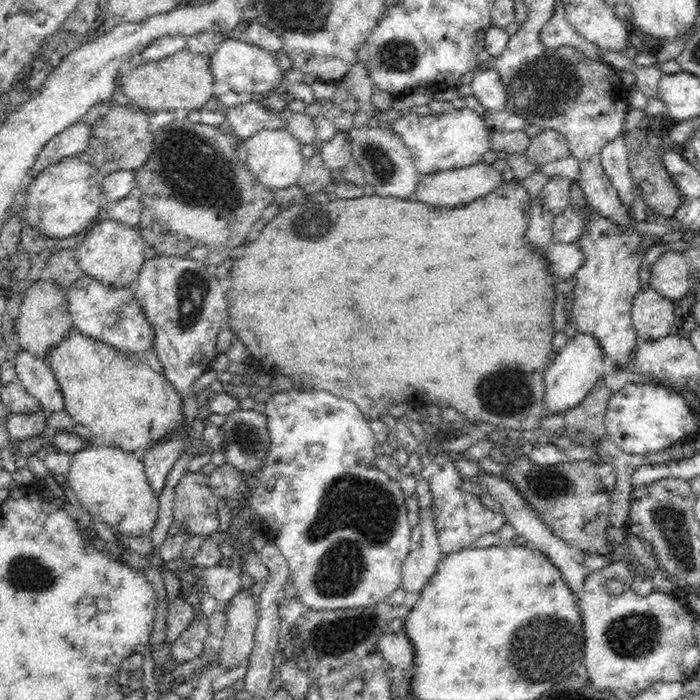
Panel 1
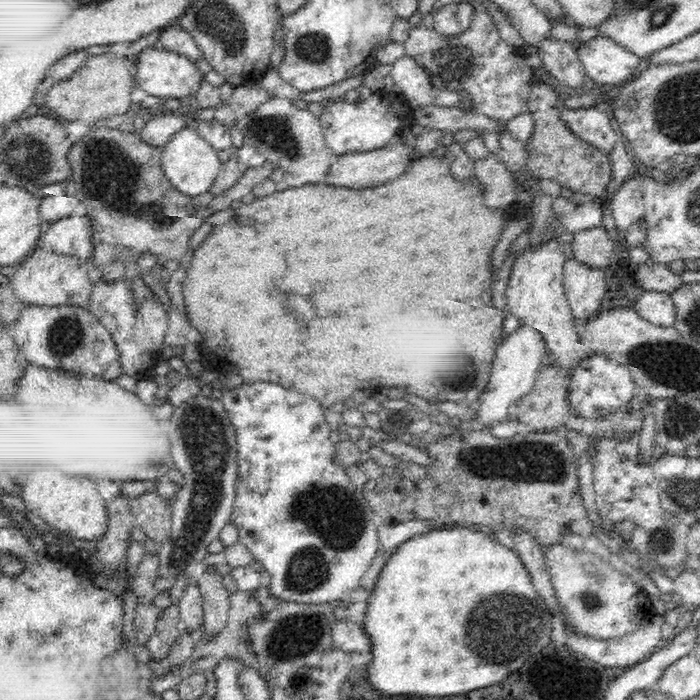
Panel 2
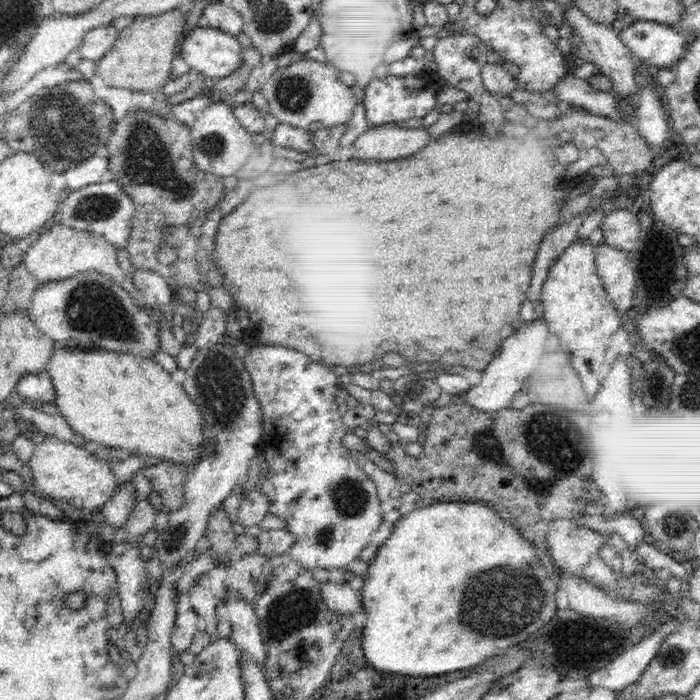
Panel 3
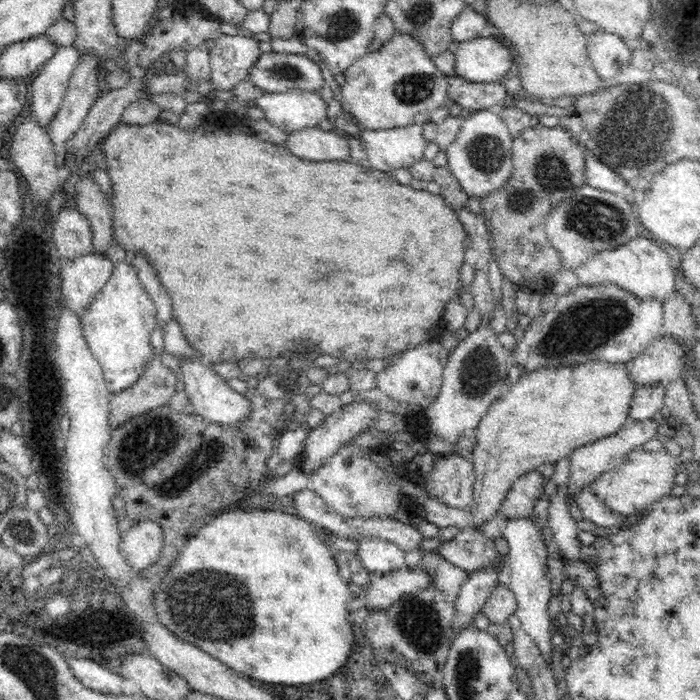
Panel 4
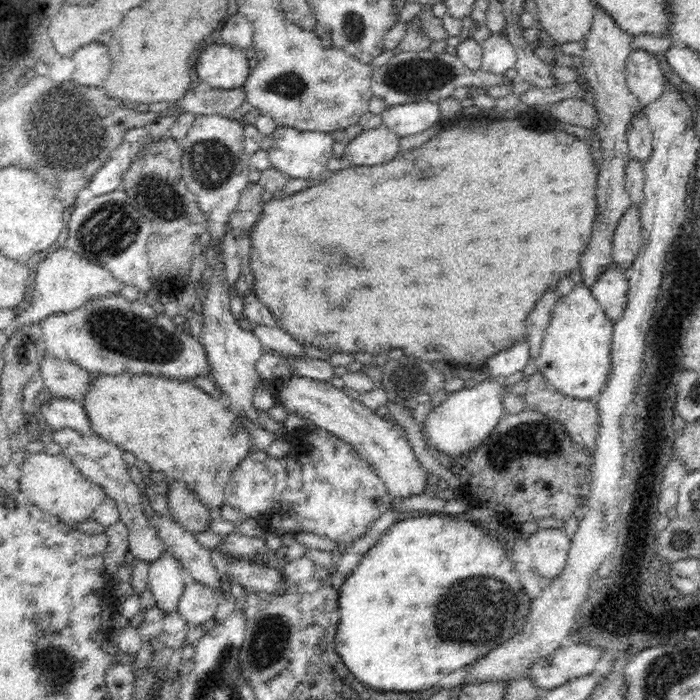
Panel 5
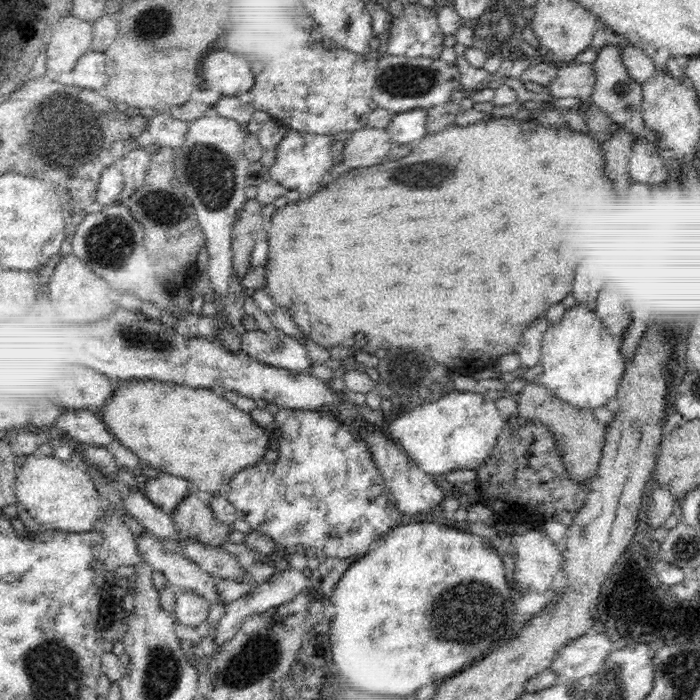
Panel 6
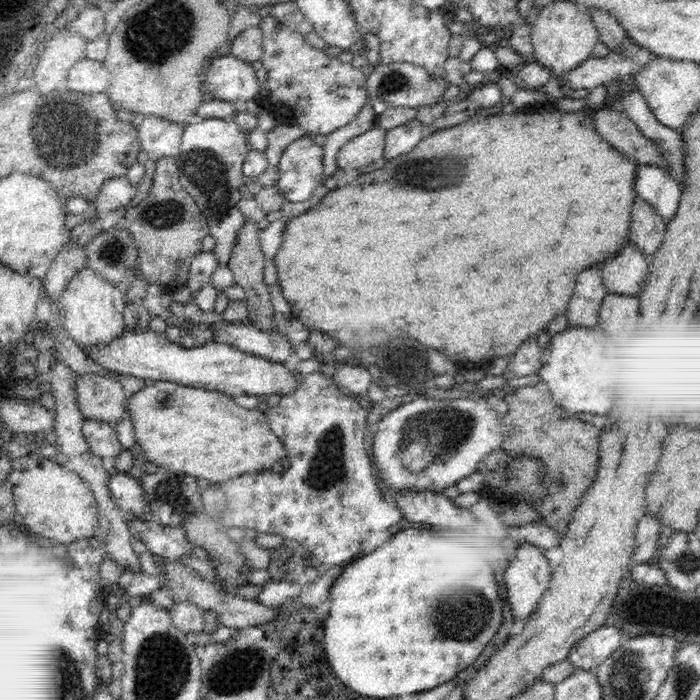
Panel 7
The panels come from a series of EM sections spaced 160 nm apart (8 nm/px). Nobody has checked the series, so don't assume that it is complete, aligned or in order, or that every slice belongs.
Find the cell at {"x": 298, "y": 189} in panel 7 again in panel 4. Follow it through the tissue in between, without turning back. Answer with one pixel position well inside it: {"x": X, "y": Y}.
{"x": 401, "y": 148}

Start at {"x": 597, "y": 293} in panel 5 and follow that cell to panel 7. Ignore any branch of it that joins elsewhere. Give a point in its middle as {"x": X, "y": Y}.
{"x": 619, "y": 315}

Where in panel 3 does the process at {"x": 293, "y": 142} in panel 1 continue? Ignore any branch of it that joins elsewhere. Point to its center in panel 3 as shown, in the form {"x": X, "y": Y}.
{"x": 222, "y": 147}

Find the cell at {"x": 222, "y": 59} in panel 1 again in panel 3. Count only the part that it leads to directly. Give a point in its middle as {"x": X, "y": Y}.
{"x": 215, "y": 54}

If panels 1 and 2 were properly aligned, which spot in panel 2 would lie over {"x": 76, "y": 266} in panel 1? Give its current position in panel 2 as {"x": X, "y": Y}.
{"x": 17, "y": 283}

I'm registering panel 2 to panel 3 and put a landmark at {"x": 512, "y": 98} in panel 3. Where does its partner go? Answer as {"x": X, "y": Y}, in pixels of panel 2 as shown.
{"x": 478, "y": 123}

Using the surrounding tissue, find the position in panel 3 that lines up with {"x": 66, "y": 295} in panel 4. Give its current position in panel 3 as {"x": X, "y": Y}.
{"x": 633, "y": 295}

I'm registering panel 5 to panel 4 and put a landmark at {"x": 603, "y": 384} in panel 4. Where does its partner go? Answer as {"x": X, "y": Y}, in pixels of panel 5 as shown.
{"x": 96, "y": 384}

